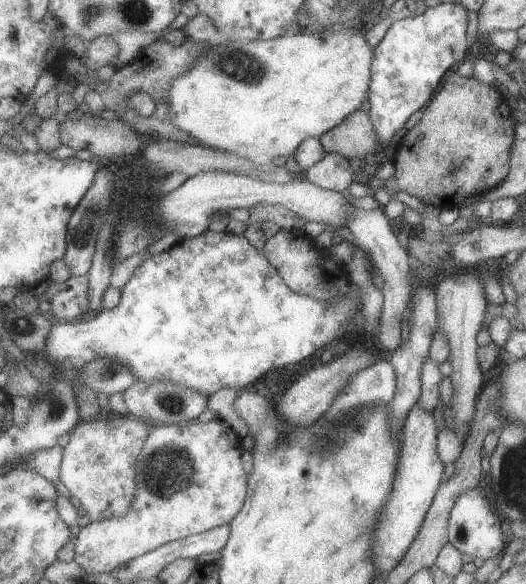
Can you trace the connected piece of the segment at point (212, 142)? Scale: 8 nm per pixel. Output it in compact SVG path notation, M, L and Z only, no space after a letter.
M354 23L350 25L340 25L335 28L327 28L323 31L304 31L299 30L295 34L287 34L273 38L273 40L257 40L251 42L229 42L224 39L214 42L213 45L207 45L203 54L199 54L193 62L191 68L187 68L183 74L171 80L167 88L167 118L173 128L179 128L193 140L197 140L197 145L204 146L217 151L239 156L244 160L255 163L264 163L273 158L283 156L288 157L295 153L297 146L307 138L318 138L337 126L345 116L355 112L360 108L365 108L367 103L367 86L369 86L369 64L373 60L373 48L365 42L365 30L367 26L359 26Z

